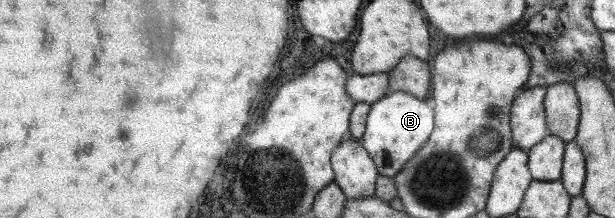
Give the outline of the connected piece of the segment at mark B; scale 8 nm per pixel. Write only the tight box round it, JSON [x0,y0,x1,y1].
[360,91,433,177]

